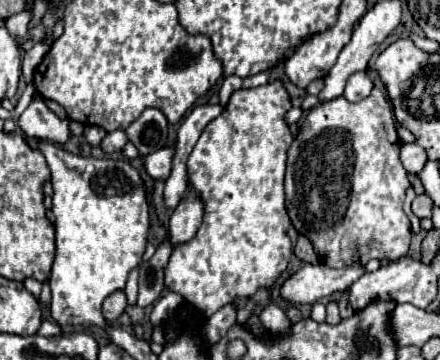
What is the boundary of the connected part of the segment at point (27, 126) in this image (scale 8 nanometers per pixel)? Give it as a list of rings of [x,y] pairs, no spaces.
[[[36,97],[26,111],[20,115],[18,125],[26,133],[26,137],[50,139],[56,143],[66,143],[70,139],[70,119],[60,119],[42,97]]]

